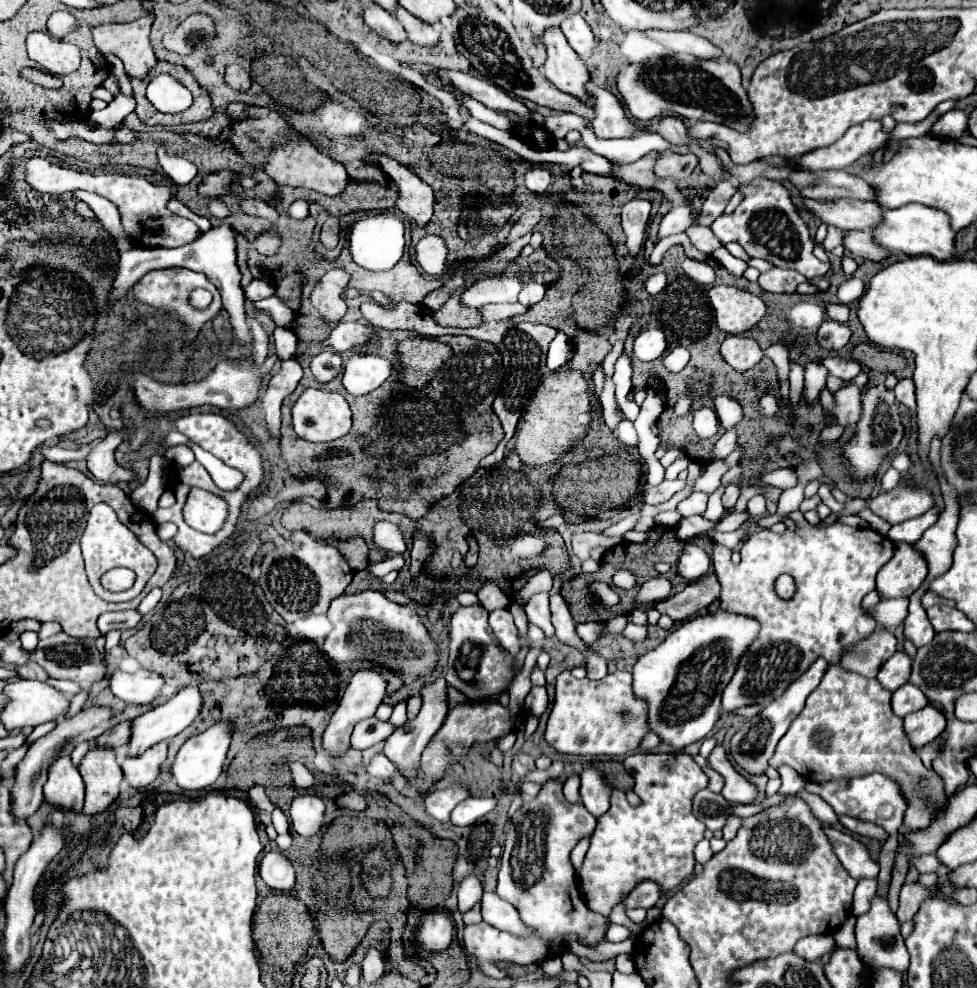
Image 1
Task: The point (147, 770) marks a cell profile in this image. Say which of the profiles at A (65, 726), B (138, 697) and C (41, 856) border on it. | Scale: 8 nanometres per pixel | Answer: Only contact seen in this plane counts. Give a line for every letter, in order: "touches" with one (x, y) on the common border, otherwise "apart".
A: apart
B: apart
C: apart

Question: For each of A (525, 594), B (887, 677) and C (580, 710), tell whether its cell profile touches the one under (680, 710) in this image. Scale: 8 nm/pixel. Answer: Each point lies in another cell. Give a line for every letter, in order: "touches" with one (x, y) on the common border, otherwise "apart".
A: apart
B: apart
C: touches (640, 698)

